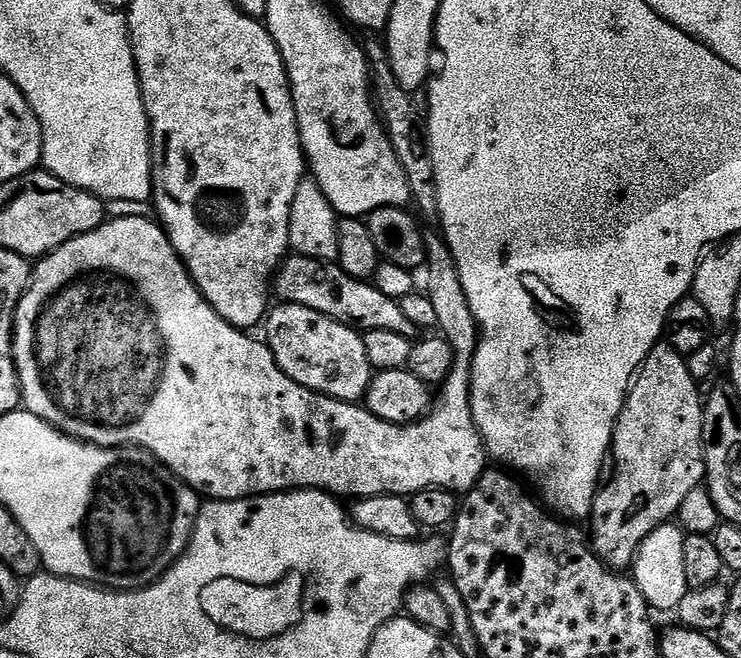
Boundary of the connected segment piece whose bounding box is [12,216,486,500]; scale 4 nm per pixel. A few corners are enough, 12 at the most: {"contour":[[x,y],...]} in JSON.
{"contour":[[147,216],[35,261],[27,411],[245,500],[467,494],[478,329],[456,361],[428,415],[290,379]]}

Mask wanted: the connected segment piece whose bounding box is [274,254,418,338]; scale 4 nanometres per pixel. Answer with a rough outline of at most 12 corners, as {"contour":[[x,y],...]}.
{"contour":[[289,255],[283,303],[310,306],[366,333],[412,338],[414,322],[375,283],[339,263]]}

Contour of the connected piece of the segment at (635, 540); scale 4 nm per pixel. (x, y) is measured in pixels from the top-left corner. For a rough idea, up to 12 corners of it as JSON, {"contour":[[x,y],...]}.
{"contour":[[661,342],[612,431],[590,543],[613,570],[706,480],[704,400]]}

